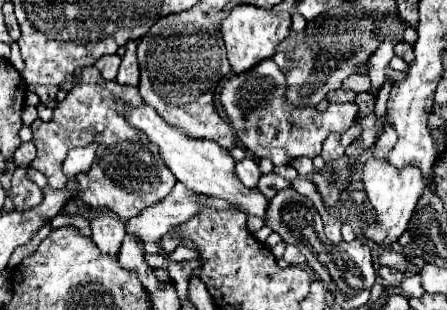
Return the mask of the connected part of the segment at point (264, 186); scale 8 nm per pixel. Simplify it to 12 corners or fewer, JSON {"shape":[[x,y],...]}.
{"shape":[[274,172],[264,174],[258,192],[272,200],[276,192],[290,188],[288,180]]}

